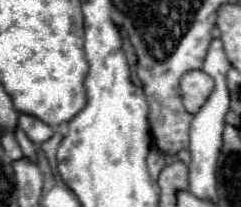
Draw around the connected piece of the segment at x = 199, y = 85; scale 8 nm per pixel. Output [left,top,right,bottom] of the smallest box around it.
[181,70,213,114]

